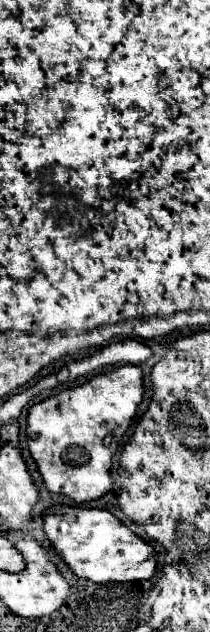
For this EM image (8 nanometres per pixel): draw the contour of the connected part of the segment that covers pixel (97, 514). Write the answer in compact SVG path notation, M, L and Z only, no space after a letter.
M61 504L51 506L43 516L43 532L51 542L55 554L79 578L105 584L147 580L155 574L157 560L153 548L143 538L135 536L107 510Z

